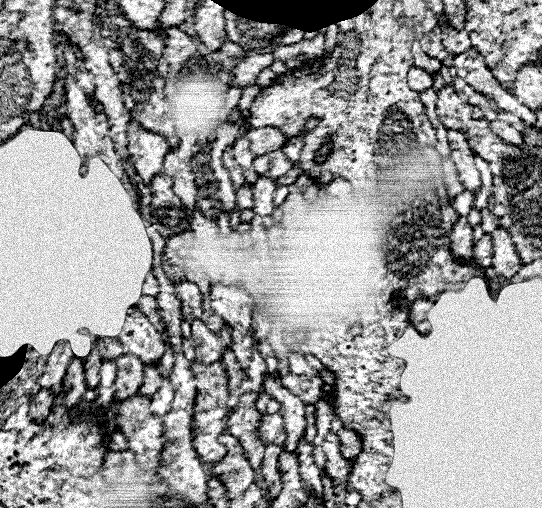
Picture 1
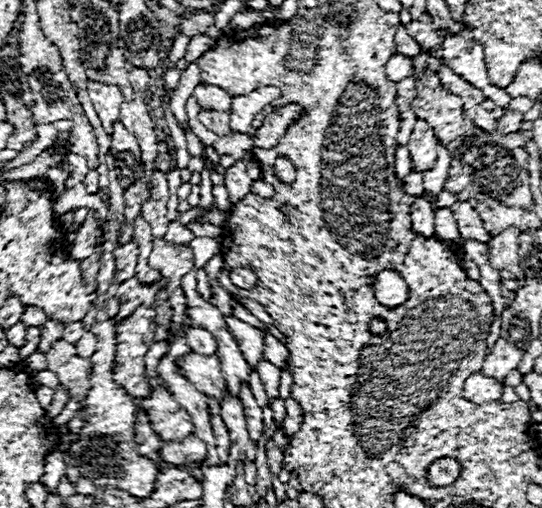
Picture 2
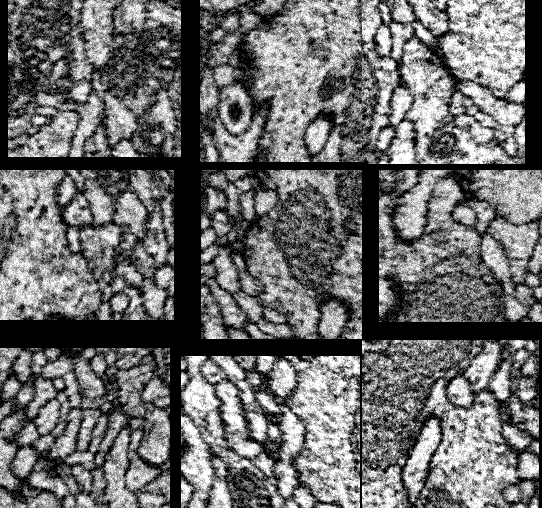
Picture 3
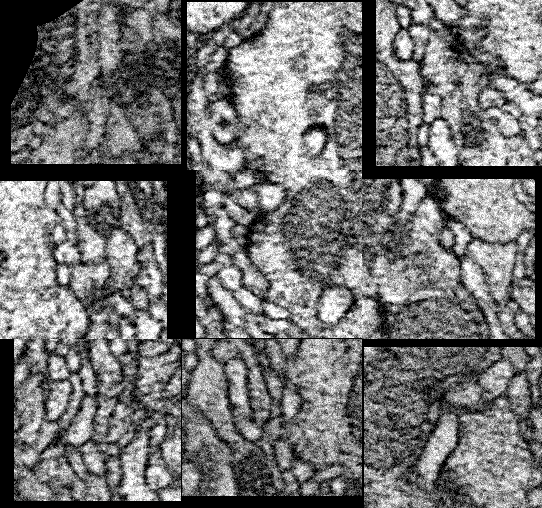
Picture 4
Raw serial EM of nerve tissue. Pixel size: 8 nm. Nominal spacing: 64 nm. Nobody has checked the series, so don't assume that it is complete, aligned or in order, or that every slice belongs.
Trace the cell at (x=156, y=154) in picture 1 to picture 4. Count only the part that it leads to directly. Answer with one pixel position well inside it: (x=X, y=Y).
(x=121, y=140)

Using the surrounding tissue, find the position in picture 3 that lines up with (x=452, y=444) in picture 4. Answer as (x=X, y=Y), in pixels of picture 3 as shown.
(x=437, y=441)

